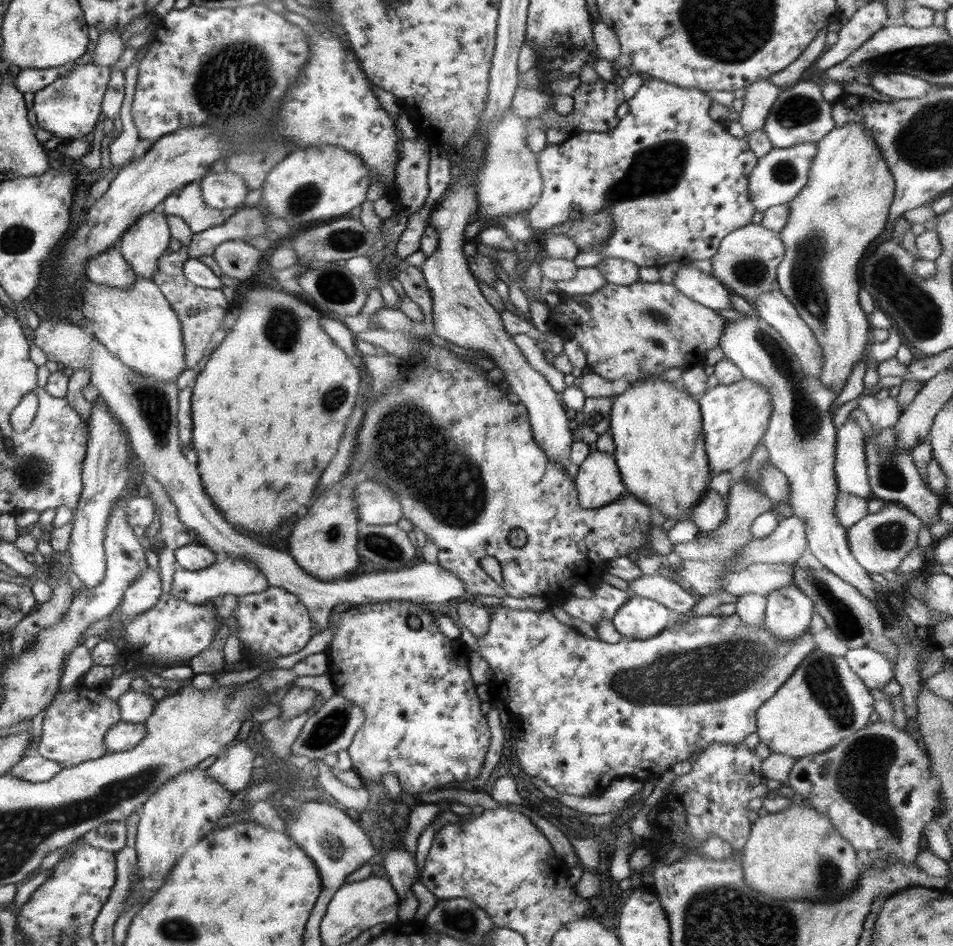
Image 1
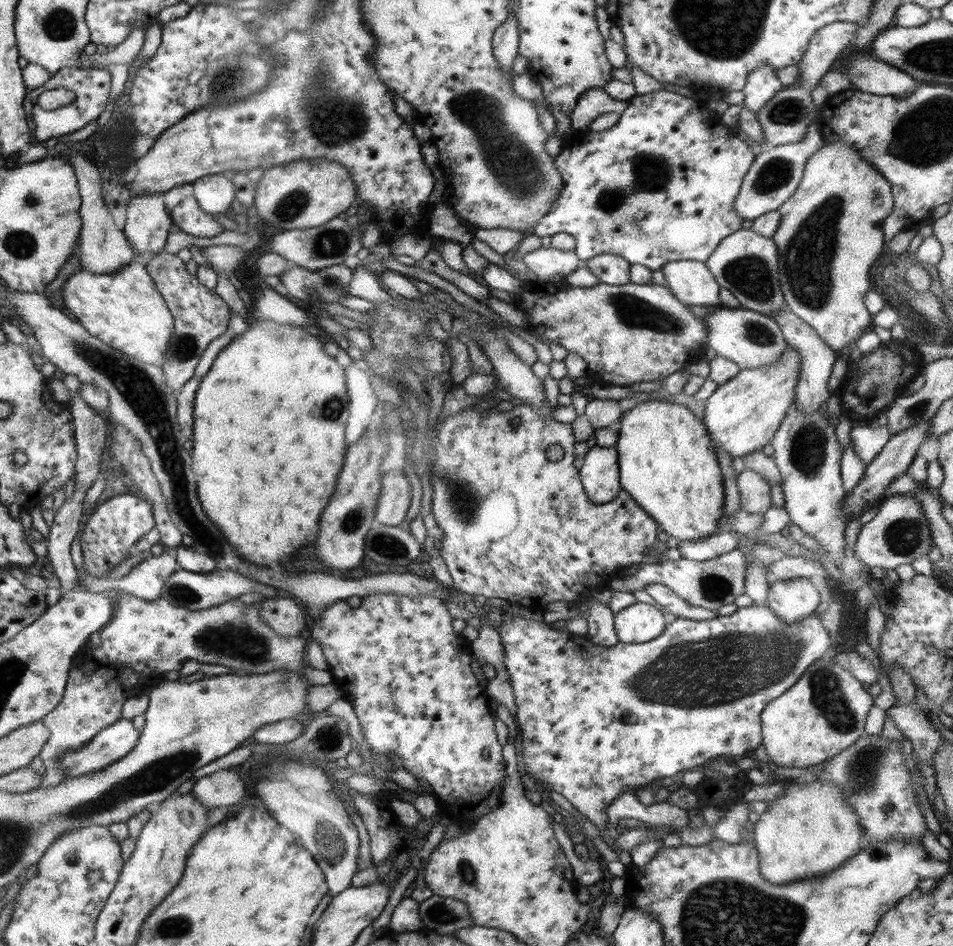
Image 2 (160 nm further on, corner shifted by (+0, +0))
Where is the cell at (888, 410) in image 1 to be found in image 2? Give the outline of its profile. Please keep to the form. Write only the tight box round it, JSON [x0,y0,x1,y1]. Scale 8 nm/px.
[850,423,892,463]

